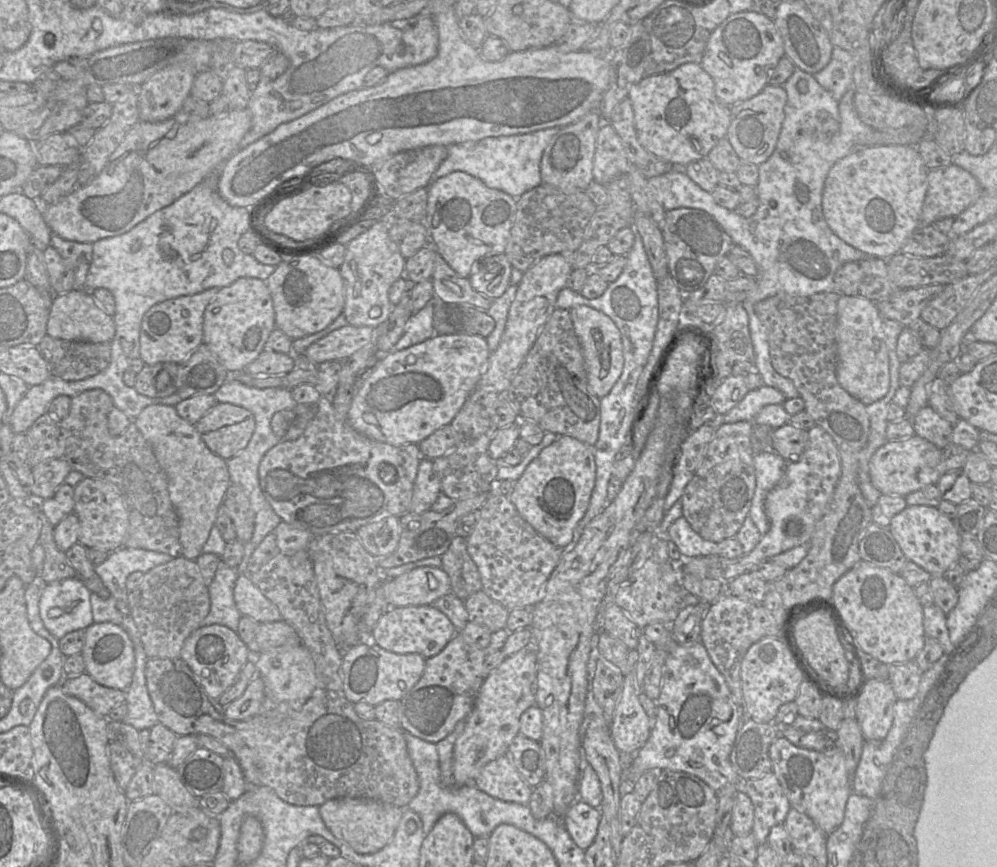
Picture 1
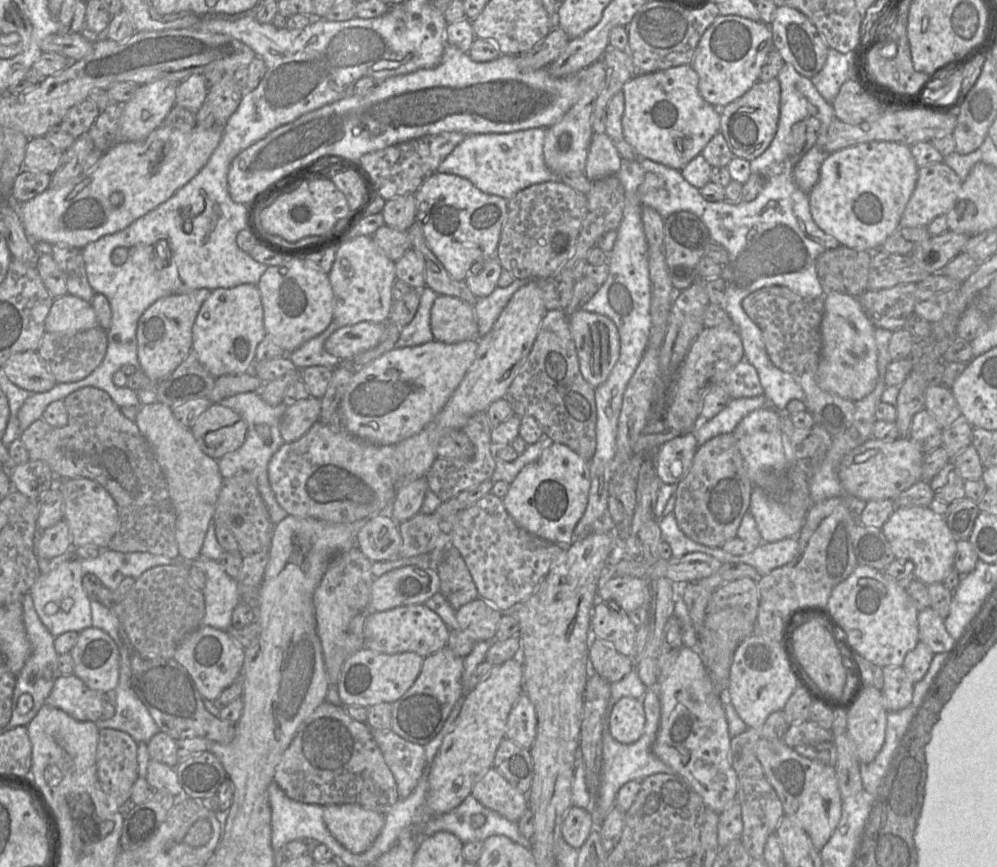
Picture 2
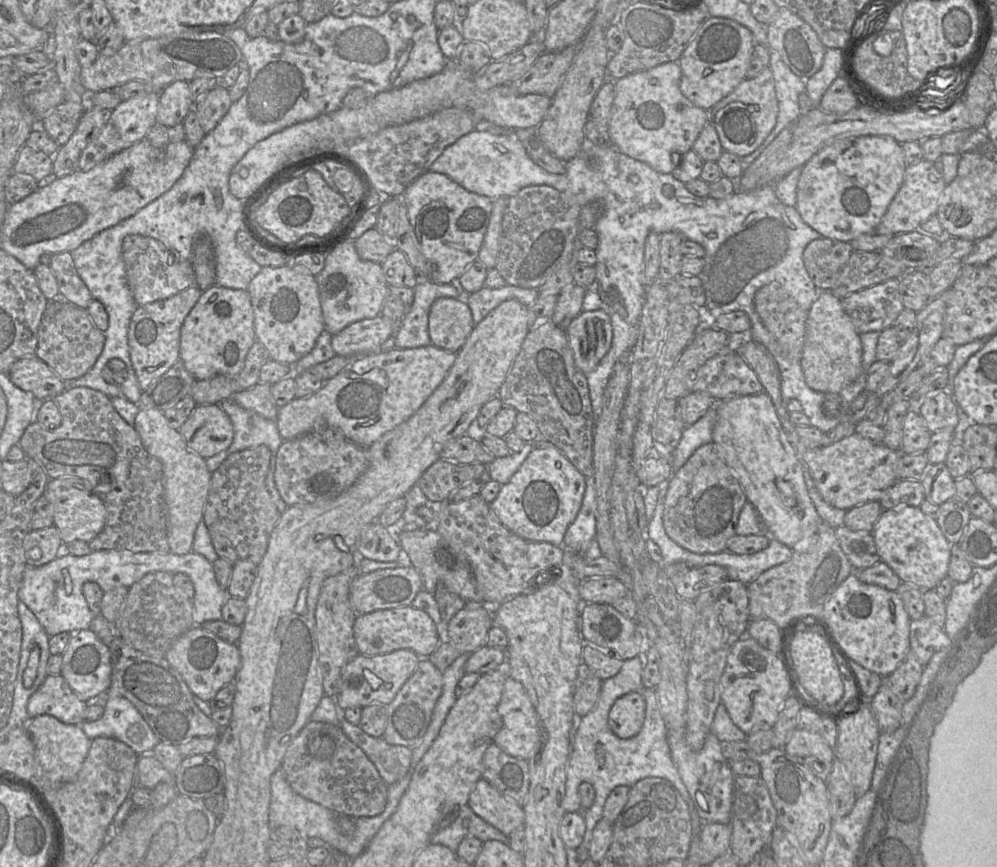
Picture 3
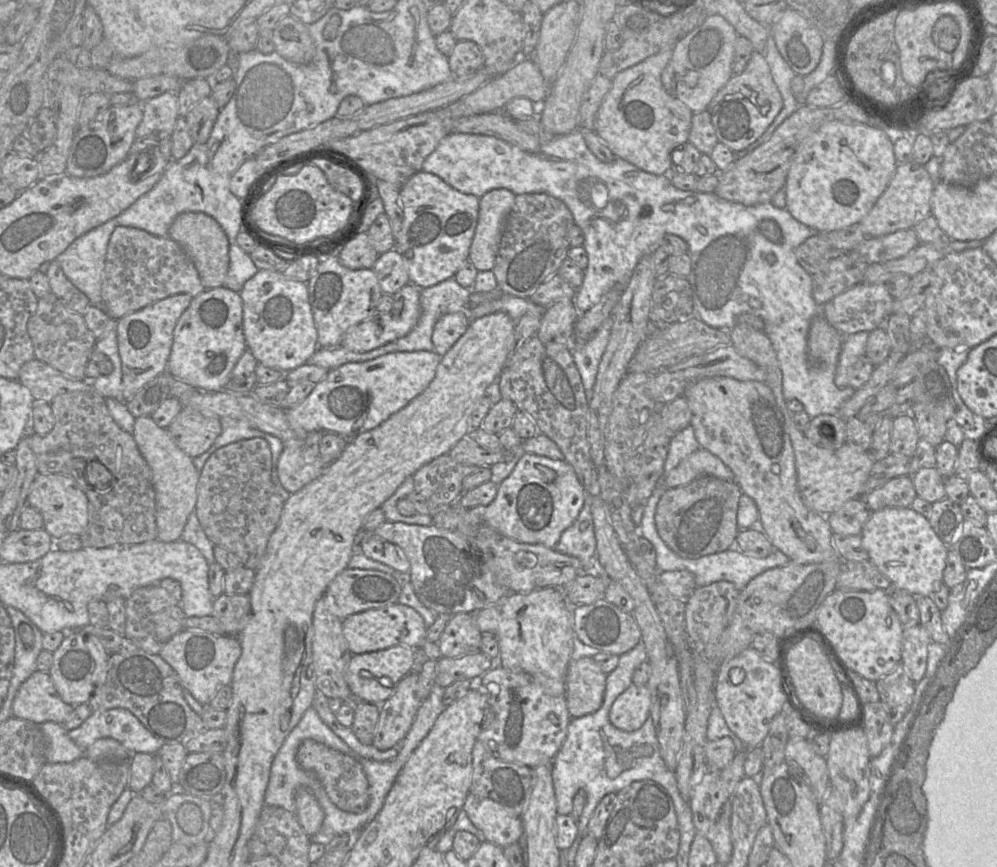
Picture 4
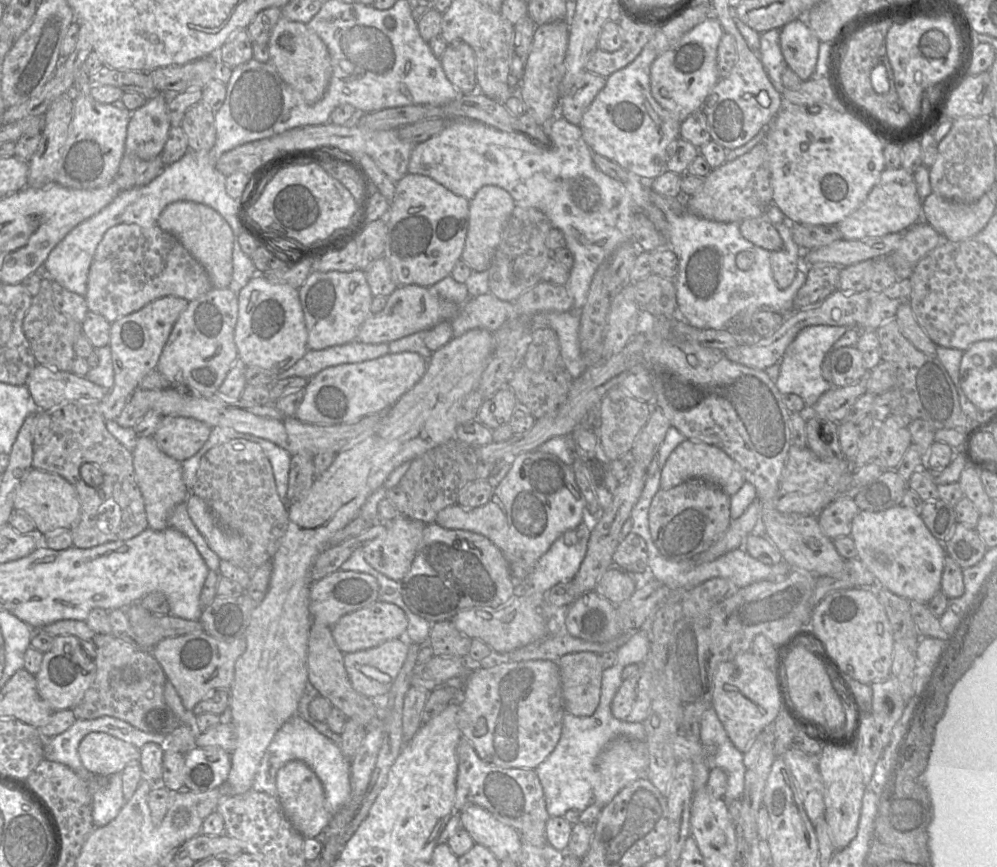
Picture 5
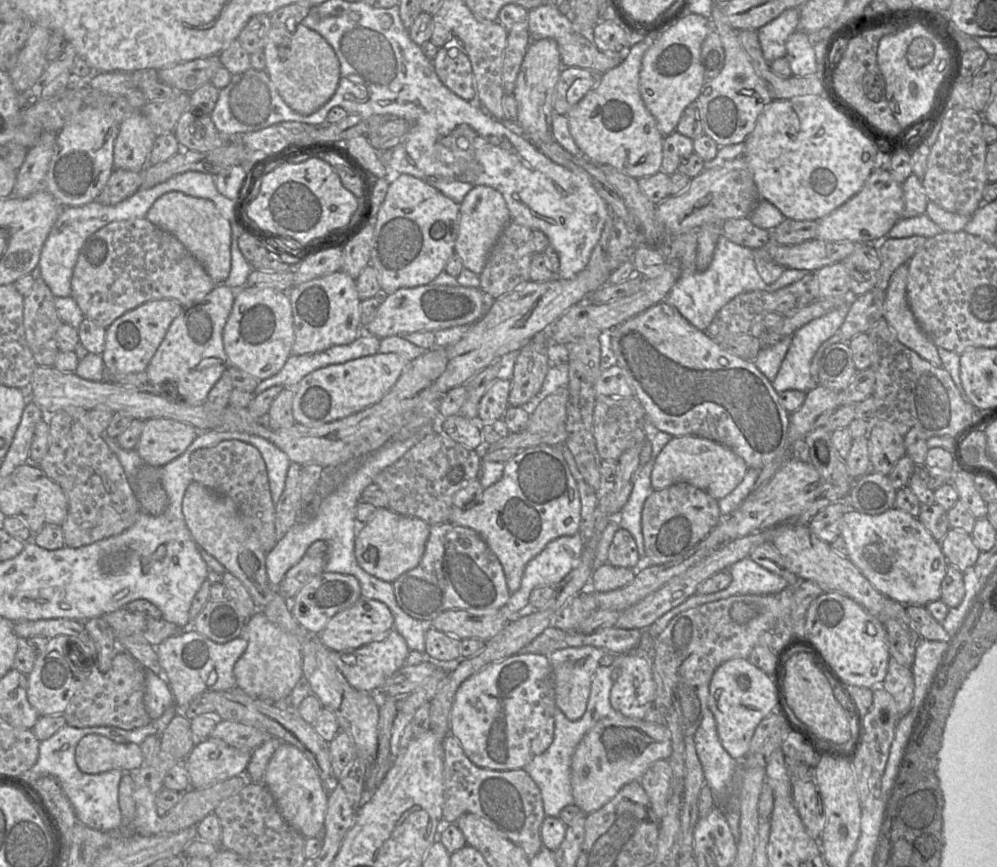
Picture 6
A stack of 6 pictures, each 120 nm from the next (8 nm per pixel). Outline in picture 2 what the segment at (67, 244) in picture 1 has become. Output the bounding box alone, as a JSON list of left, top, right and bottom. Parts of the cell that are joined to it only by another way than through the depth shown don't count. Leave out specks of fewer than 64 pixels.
[52,244,96,302]

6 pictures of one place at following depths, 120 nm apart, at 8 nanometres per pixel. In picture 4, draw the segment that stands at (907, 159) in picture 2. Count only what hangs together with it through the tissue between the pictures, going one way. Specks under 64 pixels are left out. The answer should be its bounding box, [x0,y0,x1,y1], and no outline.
[786,120,897,232]

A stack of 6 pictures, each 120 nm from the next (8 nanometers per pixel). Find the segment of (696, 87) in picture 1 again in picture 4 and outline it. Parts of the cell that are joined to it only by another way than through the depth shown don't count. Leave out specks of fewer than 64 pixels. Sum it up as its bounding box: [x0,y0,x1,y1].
[595,49,693,175]

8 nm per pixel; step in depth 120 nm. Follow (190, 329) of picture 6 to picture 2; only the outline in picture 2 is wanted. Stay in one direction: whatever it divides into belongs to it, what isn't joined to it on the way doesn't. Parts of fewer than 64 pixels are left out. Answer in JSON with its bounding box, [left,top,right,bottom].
[192,285,266,378]

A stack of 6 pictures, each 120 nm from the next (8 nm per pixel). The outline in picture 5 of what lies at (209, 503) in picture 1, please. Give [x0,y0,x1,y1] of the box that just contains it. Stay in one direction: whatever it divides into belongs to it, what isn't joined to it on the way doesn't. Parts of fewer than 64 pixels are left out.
[133,436,190,531]

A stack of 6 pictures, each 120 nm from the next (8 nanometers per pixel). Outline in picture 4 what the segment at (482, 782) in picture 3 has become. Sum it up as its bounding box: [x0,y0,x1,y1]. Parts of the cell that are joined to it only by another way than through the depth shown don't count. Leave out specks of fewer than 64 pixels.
[463,793,523,849]

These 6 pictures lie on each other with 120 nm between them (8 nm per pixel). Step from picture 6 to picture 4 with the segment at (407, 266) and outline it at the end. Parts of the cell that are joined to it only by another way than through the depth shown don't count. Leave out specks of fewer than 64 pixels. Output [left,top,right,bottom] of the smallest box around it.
[396,171,480,289]

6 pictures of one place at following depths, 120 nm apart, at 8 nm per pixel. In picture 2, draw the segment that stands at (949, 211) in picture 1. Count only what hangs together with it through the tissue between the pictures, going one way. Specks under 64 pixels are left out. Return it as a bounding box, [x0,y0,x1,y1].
[899,162,961,227]

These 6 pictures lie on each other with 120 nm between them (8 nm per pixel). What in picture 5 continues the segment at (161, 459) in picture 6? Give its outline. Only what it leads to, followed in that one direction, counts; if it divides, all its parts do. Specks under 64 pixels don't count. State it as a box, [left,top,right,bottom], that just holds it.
[153,416,211,462]

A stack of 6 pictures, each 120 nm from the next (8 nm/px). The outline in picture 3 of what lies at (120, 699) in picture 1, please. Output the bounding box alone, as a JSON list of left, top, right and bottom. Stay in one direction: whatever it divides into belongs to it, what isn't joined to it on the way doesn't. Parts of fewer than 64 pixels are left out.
[27,675,87,725]

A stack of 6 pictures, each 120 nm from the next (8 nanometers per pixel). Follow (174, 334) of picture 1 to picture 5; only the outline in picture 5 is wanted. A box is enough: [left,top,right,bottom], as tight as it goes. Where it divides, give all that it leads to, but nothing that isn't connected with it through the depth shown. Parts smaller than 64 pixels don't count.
[99,296,188,421]

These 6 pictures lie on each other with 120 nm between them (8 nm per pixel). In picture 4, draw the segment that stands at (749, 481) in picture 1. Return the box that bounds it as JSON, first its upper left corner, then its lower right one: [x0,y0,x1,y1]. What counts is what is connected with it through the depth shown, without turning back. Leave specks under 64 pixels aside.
[656,476,741,559]

